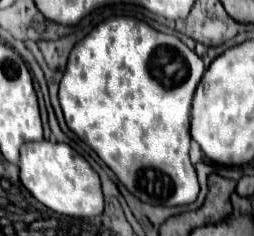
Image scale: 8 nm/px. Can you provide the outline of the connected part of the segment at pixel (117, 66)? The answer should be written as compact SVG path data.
M113 16L95 26L69 54L69 62L67 62L67 70L61 78L61 84L59 84L59 102L61 102L61 108L63 108L63 114L65 114L65 122L67 126L89 146L97 152L97 156L113 170L113 174L119 178L119 182L133 194L137 196L141 202L145 204L159 204L159 206L183 206L183 204L191 204L197 200L197 194L199 194L199 182L197 182L197 174L195 174L195 168L189 160L189 142L191 142L191 134L189 134L189 128L191 128L191 102L193 102L193 94L195 94L195 88L201 80L205 72L205 66L203 66L203 60L191 50L187 48L179 38L175 36L169 36L169 34L163 34L163 32L157 32L153 30L151 26L147 26L145 22L137 20L137 18L129 16Z

